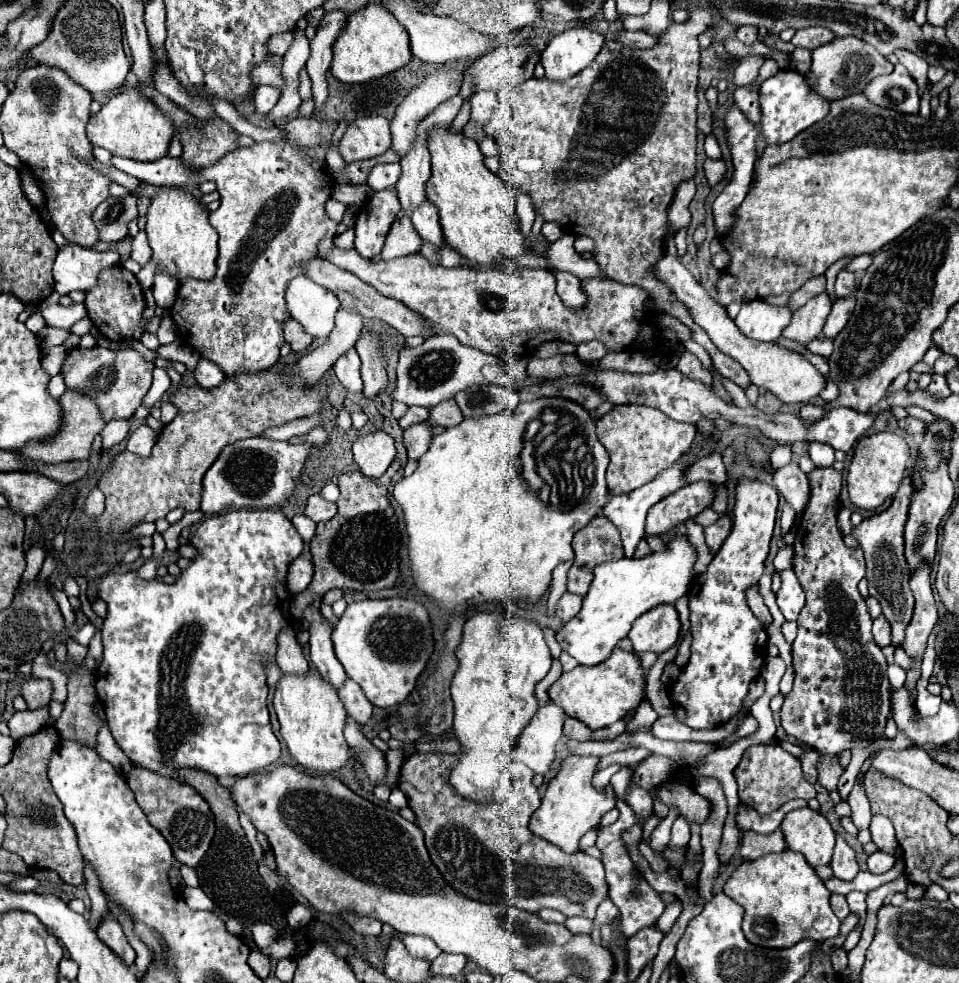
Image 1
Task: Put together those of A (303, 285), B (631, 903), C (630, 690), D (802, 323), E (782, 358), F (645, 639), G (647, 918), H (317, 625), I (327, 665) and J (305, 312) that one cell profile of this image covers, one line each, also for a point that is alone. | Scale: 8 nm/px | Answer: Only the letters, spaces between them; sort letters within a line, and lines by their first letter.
A J
B G
C
D
E
F
H I

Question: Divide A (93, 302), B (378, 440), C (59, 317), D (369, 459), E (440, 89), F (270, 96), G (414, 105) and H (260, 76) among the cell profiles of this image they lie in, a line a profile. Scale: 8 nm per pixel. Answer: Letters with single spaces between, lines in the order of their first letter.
A
B D
C
E G
F
H

